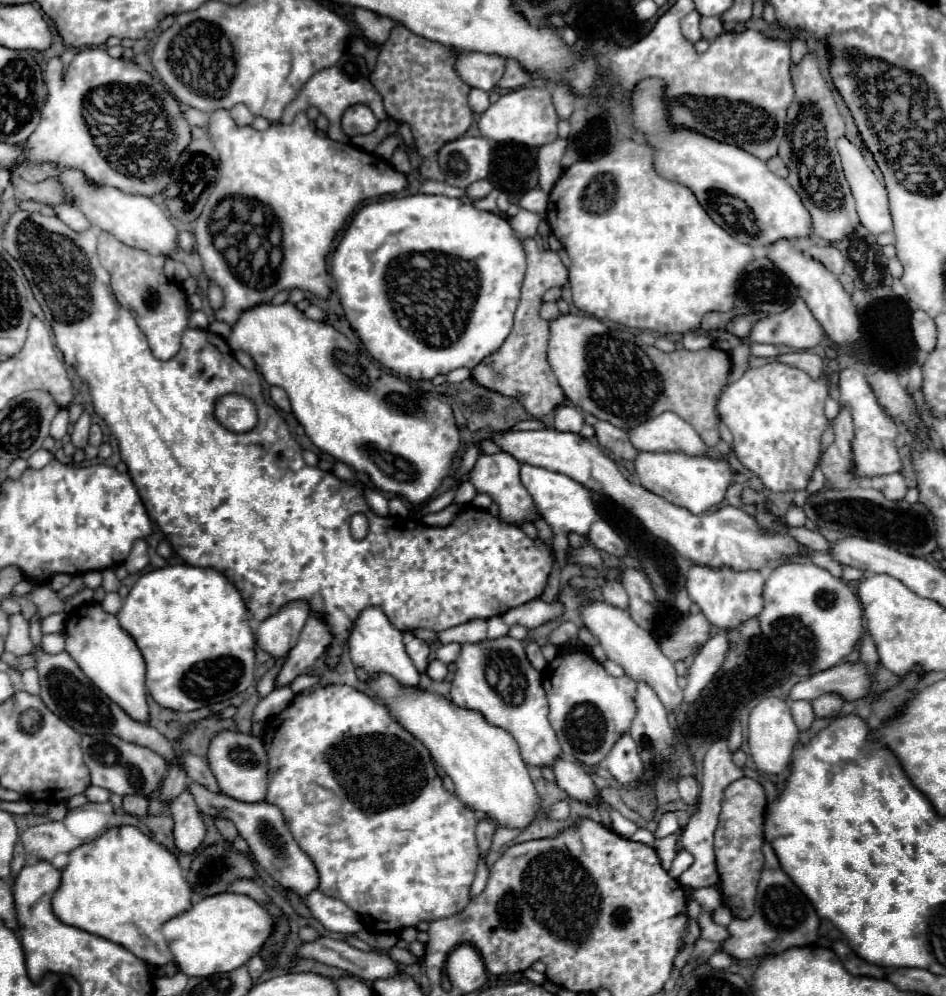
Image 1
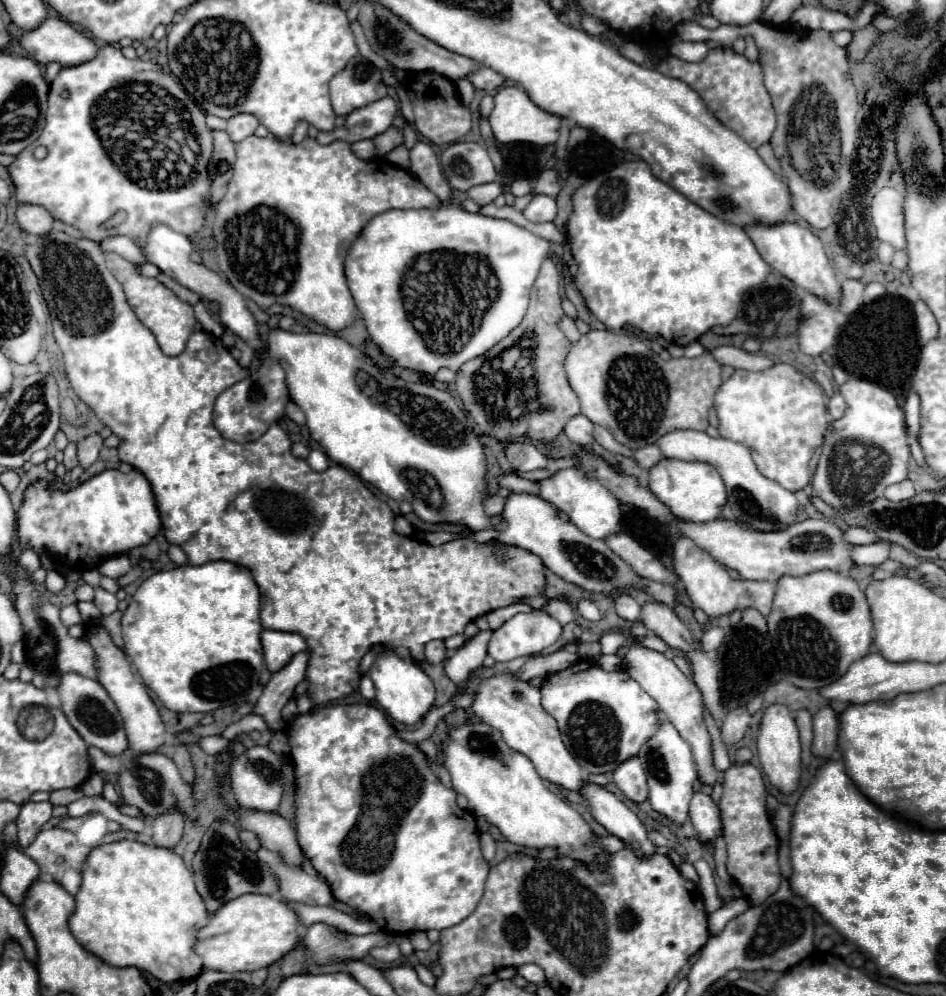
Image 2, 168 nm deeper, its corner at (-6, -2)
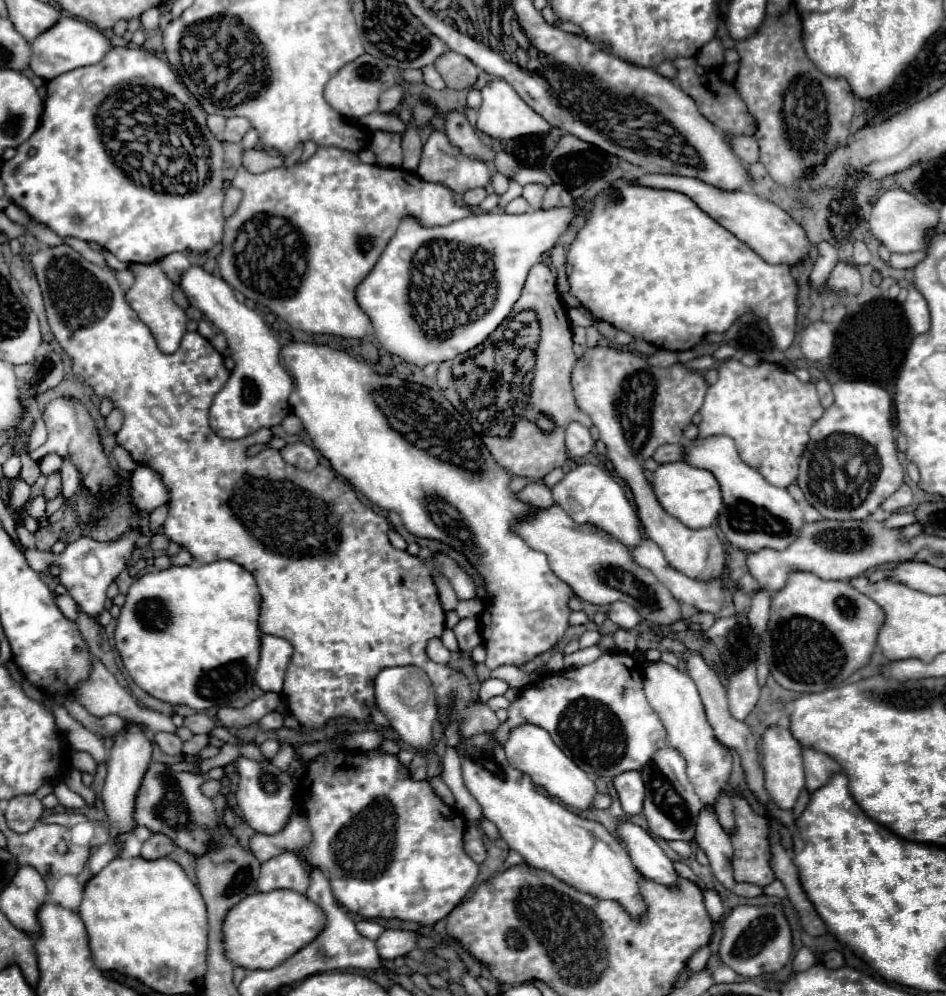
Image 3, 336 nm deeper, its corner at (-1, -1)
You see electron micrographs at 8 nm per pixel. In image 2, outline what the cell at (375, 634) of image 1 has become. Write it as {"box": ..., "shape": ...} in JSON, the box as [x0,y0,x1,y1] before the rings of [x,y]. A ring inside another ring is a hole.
{"box":[369,652,435,726],"shape":[[[391,652],[377,656],[369,670],[369,678],[373,680],[377,690],[377,704],[385,710],[389,718],[393,718],[399,724],[413,726],[421,722],[435,702],[435,686],[431,678],[423,672],[423,668],[417,662],[403,662],[399,656]]]}

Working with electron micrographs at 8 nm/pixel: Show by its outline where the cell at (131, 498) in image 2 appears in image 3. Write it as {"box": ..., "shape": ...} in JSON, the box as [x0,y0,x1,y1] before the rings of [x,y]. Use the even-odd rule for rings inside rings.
{"box":[130,465,168,515],"shape":[[[140,465],[130,475],[130,497],[136,511],[146,515],[150,515],[160,505],[168,503],[168,495],[166,495],[166,487],[162,479],[158,477],[156,471],[144,465]]]}

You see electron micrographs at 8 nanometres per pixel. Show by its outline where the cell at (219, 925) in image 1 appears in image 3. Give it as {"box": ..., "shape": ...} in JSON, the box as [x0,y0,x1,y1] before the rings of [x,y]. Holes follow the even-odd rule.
{"box":[222,891,324,969],"shape":[[[296,891],[254,893],[226,913],[222,923],[222,945],[226,957],[244,969],[272,969],[308,945],[324,927],[324,913],[306,895]]]}

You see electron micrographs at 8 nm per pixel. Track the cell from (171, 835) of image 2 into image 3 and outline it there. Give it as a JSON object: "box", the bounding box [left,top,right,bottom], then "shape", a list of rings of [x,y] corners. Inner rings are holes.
{"box":[142,833,176,859],"shape":[[[152,833],[152,837],[142,845],[142,857],[144,859],[158,859],[158,857],[166,857],[176,849],[174,841],[168,835],[162,833]]]}

